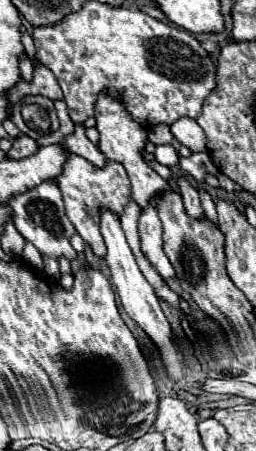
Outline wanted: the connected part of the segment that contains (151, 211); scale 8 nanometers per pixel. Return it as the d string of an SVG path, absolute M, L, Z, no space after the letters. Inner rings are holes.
M150 201L148 207L142 209L140 221L138 221L138 231L140 231L140 243L142 243L142 253L146 259L152 263L152 267L164 277L164 279L176 279L176 271L166 257L162 249L162 221L158 217L156 205Z

